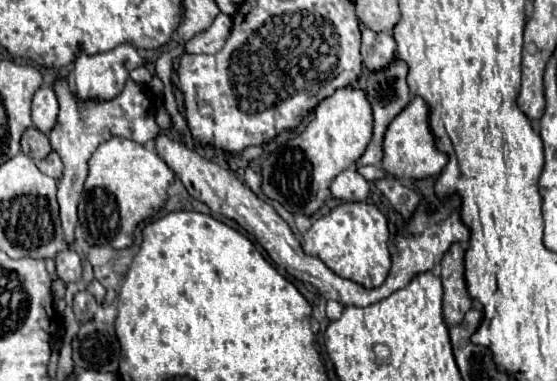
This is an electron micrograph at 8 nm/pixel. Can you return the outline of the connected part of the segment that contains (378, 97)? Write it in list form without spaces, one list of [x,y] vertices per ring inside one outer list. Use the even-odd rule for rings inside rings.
[[[395,60],[389,68],[385,70],[379,70],[379,72],[373,72],[369,74],[367,78],[367,98],[369,98],[369,104],[373,108],[373,118],[375,118],[375,126],[373,126],[373,138],[365,150],[365,154],[357,160],[357,166],[363,166],[363,164],[373,164],[373,166],[379,166],[381,164],[381,156],[383,156],[383,150],[381,150],[381,142],[383,142],[383,134],[389,126],[389,122],[409,104],[411,100],[411,94],[409,94],[409,88],[407,88],[407,66],[405,62],[401,60]]]

